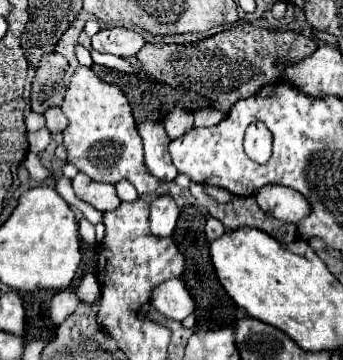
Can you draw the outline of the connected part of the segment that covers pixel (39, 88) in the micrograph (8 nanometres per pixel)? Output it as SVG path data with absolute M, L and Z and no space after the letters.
M58 53L44 55L38 61L30 95L30 107L34 113L44 113L52 105L62 105L66 93L64 85L66 69L68 61Z

